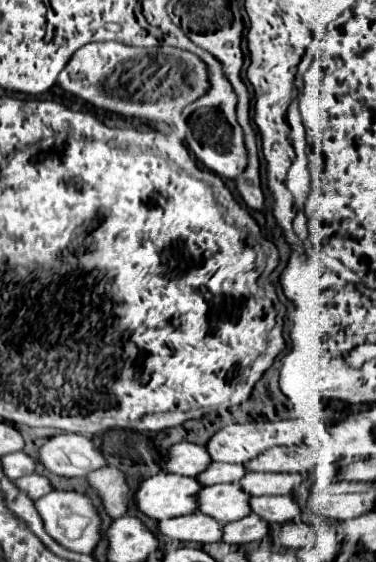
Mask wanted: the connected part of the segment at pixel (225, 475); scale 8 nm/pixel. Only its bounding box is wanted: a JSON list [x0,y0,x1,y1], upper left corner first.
[197,463,245,485]

